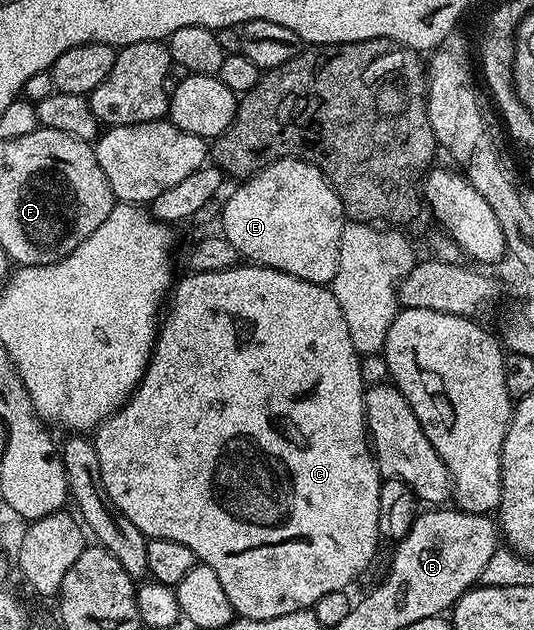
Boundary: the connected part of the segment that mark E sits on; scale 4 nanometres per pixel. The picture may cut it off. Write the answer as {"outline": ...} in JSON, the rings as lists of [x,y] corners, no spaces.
{"outline":[[[278,157],[275,163],[263,167],[252,177],[244,178],[238,185],[241,186],[226,199],[225,206],[221,209],[220,232],[227,239],[227,243],[231,243],[231,247],[235,247],[235,251],[239,251],[241,258],[254,265],[266,265],[269,269],[278,269],[284,273],[290,273],[299,279],[310,281],[316,285],[328,286],[332,283],[335,279],[335,271],[339,271],[339,239],[343,235],[347,214],[341,202],[341,196],[333,190],[333,184],[323,175],[323,171],[319,171],[319,167],[315,167],[311,163],[300,161],[297,157]]]}

